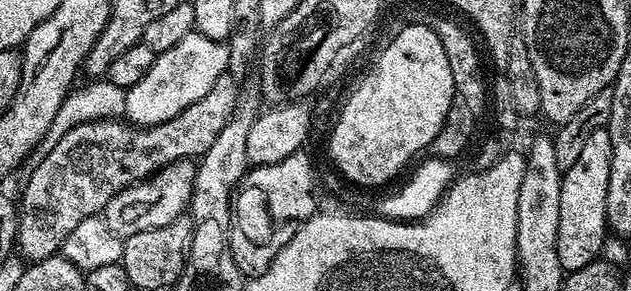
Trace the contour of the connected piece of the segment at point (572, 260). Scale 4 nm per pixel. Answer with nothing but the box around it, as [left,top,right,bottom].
[557,127,611,272]

